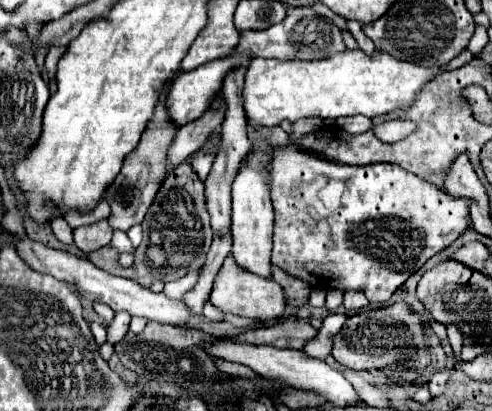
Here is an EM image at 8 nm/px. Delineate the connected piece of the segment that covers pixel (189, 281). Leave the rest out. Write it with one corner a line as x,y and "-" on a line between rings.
199,268
199,270
193,270
191,274
185,274
183,278
179,278
179,280
173,280
173,282
167,282
165,284
165,288
163,288
163,292
167,294
167,296
171,296
171,298
177,298
177,300
181,300
195,284
197,284
197,278
199,278
199,272
201,272
203,268

